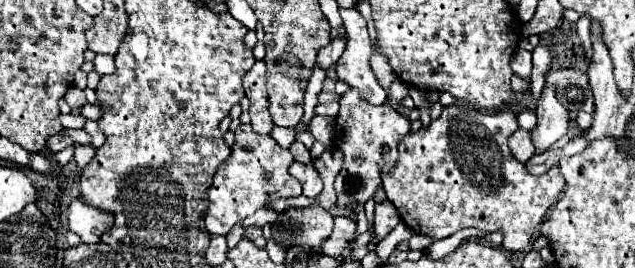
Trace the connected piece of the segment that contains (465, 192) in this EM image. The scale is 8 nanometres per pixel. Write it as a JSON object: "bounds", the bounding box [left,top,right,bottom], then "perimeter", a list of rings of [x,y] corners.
{"bounds":[382,104,564,250],"perimeter":[[[452,104],[446,106],[440,118],[432,120],[426,130],[406,134],[404,140],[398,144],[400,156],[396,170],[390,176],[382,174],[384,192],[396,206],[402,222],[414,232],[424,234],[432,240],[452,236],[462,228],[502,232],[504,250],[526,250],[530,246],[534,228],[544,220],[548,208],[558,200],[564,188],[564,178],[558,166],[552,166],[552,170],[542,176],[532,176],[526,172],[524,164],[520,164],[508,148],[508,138],[516,128],[516,112],[512,110],[486,114],[476,110],[474,106]]]}

